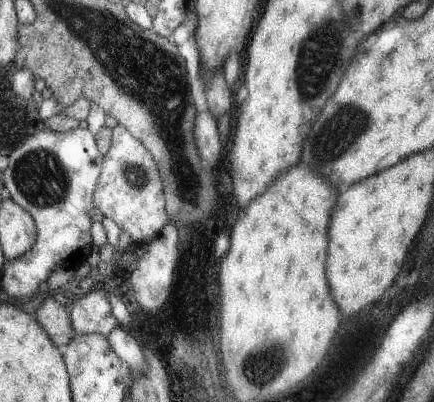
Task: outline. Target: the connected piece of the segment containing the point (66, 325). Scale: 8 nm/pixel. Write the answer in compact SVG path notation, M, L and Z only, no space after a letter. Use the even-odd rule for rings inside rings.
M45 297L43 304L37 310L36 318L46 329L55 346L65 348L65 344L69 344L69 338L71 338L71 332L73 332L71 326L74 326L74 324L69 322L67 310L61 304L57 304L53 297Z

